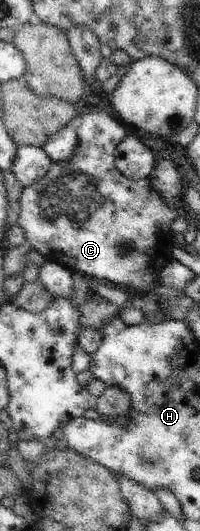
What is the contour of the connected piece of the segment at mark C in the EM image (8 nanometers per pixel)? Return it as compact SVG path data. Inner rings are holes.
M91 111L76 122L79 146L68 163L52 163L46 177L24 187L21 195L21 213L17 225L25 230L27 242L47 263L63 265L72 273L81 272L115 286L125 286L145 294L158 284L158 278L172 259L175 249L172 223L178 211L164 201L164 197L152 188L149 178L131 180L124 177L114 165L117 145L127 135L125 125L109 111Z

